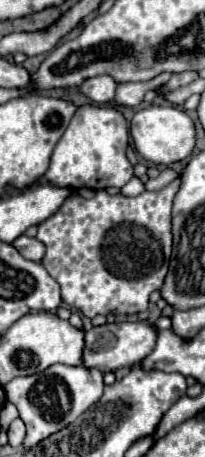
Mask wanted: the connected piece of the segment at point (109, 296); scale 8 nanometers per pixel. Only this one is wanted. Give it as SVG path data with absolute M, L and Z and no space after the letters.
M175 178L163 190L143 192L135 198L109 196L105 190L99 190L95 198L85 200L79 194L65 200L65 204L49 220L39 224L37 238L47 246L47 272L59 282L61 298L73 310L79 310L83 316L97 316L115 310L117 314L137 314L147 310L149 296L153 290L159 290L165 282L169 270L169 258L173 248L171 232L171 208L173 198L181 186L181 178Z

